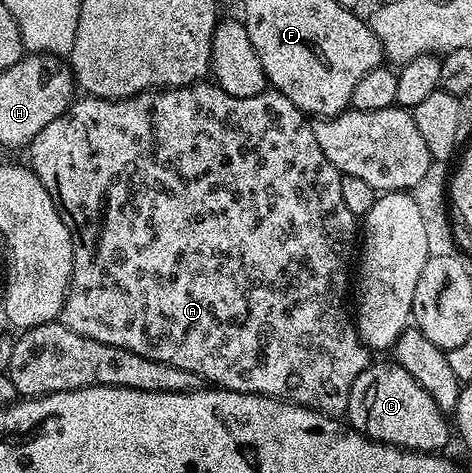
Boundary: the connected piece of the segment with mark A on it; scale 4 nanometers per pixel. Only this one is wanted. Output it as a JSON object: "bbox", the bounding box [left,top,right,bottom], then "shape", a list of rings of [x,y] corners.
{"bbox":[26,83,370,418],"shape":[[[197,83],[183,85],[180,89],[158,89],[146,93],[139,93],[137,97],[124,97],[120,101],[107,101],[105,97],[89,97],[87,95],[73,100],[68,110],[54,123],[46,123],[38,135],[34,135],[32,144],[27,146],[26,154],[32,162],[32,172],[40,176],[40,182],[50,191],[50,199],[54,199],[54,207],[58,207],[58,215],[62,223],[72,233],[72,281],[68,285],[68,294],[59,315],[61,325],[70,327],[78,335],[86,335],[86,339],[98,339],[98,343],[110,343],[114,347],[122,347],[126,351],[134,351],[134,355],[142,355],[146,359],[154,359],[158,363],[170,363],[174,367],[182,367],[191,373],[197,373],[205,382],[221,389],[238,391],[239,393],[260,393],[264,397],[279,397],[281,401],[290,401],[293,405],[305,405],[307,409],[317,409],[328,417],[343,418],[348,411],[350,387],[354,387],[354,379],[370,363],[370,353],[357,331],[350,309],[344,306],[344,296],[350,293],[350,273],[348,277],[348,260],[352,257],[352,236],[357,236],[358,219],[346,208],[342,199],[341,173],[336,170],[334,163],[322,155],[322,147],[318,147],[318,139],[314,139],[314,131],[309,118],[301,109],[294,107],[286,95],[275,91],[265,91],[253,97],[232,97],[225,89],[215,83]]]}

